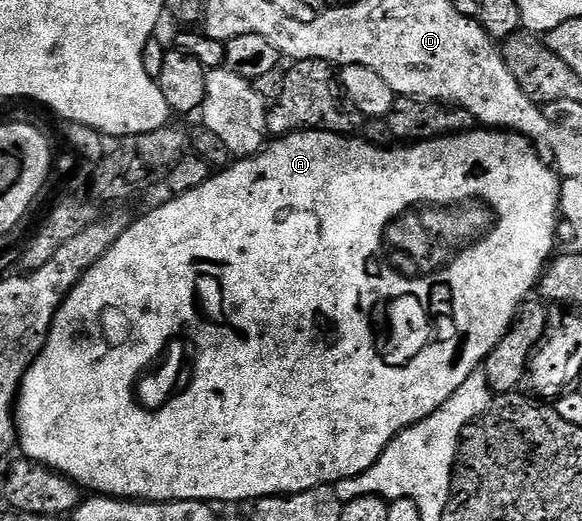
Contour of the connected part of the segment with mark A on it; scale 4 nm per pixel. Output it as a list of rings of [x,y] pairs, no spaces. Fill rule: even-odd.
[[[471,129],[463,131],[461,135],[446,135],[442,139],[424,139],[411,142],[409,145],[391,145],[389,147],[374,147],[361,138],[334,135],[330,131],[295,131],[289,135],[275,138],[273,141],[267,142],[255,155],[239,158],[237,161],[231,162],[225,169],[211,174],[210,179],[204,181],[204,185],[183,195],[174,195],[167,203],[152,208],[147,215],[142,215],[139,219],[135,218],[131,222],[130,228],[112,245],[112,249],[108,249],[108,253],[104,253],[104,257],[100,257],[100,261],[96,261],[96,265],[92,265],[92,269],[88,269],[82,274],[78,284],[64,296],[62,303],[58,306],[54,323],[46,338],[46,345],[38,355],[37,362],[26,371],[26,375],[22,379],[22,390],[16,400],[17,446],[20,451],[22,447],[21,454],[25,458],[33,459],[35,463],[42,463],[51,470],[61,472],[67,479],[78,484],[79,488],[86,490],[87,487],[90,493],[97,493],[102,497],[148,503],[179,503],[193,499],[199,501],[219,499],[222,503],[238,503],[241,499],[257,501],[269,495],[295,495],[308,489],[337,485],[342,479],[356,477],[367,471],[377,461],[380,453],[384,453],[386,446],[401,431],[424,421],[424,417],[436,413],[436,409],[440,409],[440,405],[444,405],[444,401],[448,401],[448,397],[452,397],[452,393],[456,393],[456,389],[460,389],[460,385],[464,385],[464,381],[468,381],[470,374],[485,364],[487,357],[496,349],[496,345],[500,345],[500,341],[514,323],[514,318],[522,310],[522,304],[531,298],[547,263],[555,254],[554,238],[558,239],[560,235],[558,225],[560,227],[559,199],[561,195],[562,184],[557,170],[543,158],[534,144],[528,142],[522,135],[515,135],[513,131]],[[178,330],[191,331],[194,339],[198,339],[198,344],[202,347],[202,375],[198,375],[198,387],[194,387],[193,393],[186,395],[186,399],[179,399],[177,405],[172,409],[160,413],[160,417],[147,417],[146,411],[138,411],[136,400],[131,401],[130,386],[137,385],[136,373],[140,369],[144,369],[144,365],[152,365],[154,350],[161,347],[161,342],[167,341],[173,331]]]

